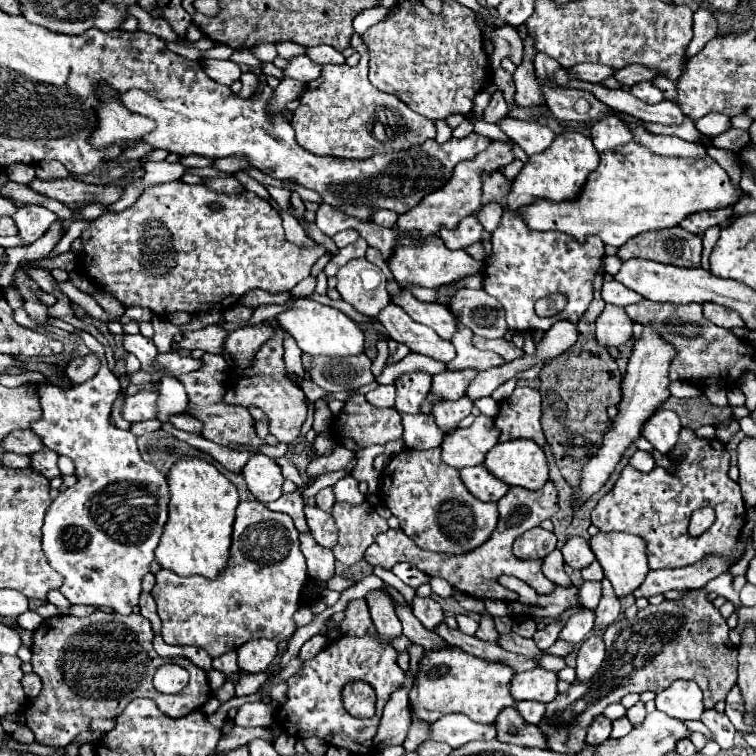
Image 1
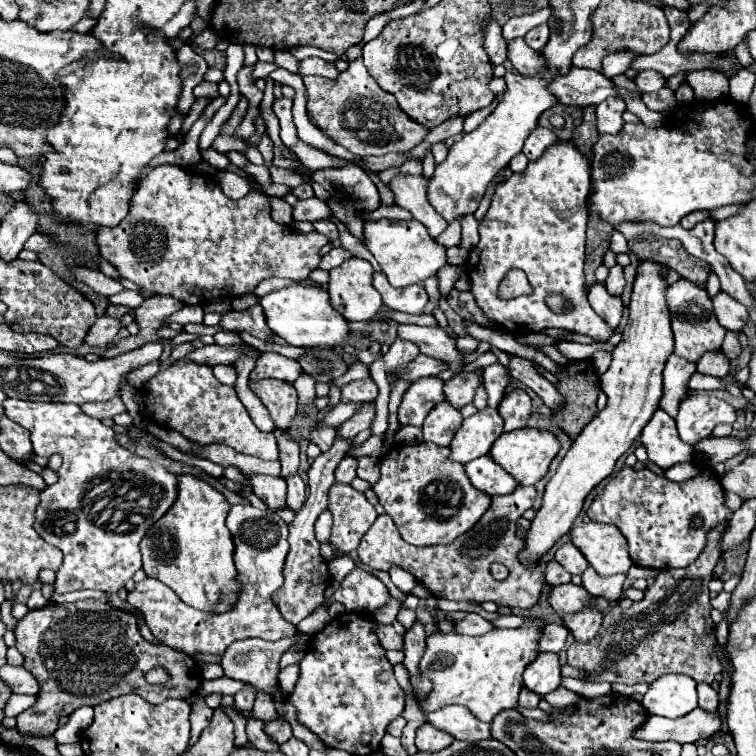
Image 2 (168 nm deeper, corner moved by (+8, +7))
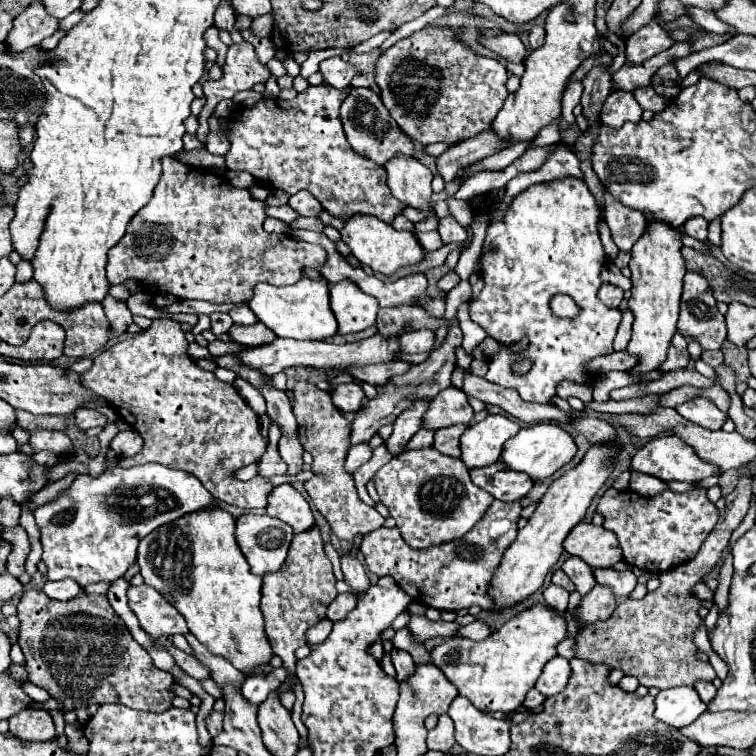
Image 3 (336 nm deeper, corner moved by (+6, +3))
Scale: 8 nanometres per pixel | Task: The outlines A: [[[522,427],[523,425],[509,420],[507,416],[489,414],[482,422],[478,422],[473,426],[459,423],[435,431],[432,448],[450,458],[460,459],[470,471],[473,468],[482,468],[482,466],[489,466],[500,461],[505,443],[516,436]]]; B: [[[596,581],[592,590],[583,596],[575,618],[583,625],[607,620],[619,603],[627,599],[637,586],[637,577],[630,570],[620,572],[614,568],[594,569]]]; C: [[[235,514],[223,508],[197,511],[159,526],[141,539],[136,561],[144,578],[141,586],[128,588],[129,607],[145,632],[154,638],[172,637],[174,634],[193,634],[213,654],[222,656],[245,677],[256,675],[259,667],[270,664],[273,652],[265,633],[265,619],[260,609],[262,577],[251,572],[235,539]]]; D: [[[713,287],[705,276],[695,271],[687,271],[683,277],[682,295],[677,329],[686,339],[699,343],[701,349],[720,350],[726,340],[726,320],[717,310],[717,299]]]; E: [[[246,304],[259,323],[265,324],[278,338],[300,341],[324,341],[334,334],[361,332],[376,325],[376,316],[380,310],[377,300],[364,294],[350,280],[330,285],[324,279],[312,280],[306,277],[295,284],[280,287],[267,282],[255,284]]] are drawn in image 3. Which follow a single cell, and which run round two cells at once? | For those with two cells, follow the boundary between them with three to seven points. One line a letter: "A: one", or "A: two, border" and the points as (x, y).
A: two, border (468, 426), (459, 438), (460, 459)
B: two, border (596, 583), (606, 584), (618, 600)
C: two, border (145, 583), (150, 585), (177, 610), (189, 631)
D: one
E: two, border (330, 285), (328, 287), (329, 307), (337, 322), (336, 331), (338, 333)

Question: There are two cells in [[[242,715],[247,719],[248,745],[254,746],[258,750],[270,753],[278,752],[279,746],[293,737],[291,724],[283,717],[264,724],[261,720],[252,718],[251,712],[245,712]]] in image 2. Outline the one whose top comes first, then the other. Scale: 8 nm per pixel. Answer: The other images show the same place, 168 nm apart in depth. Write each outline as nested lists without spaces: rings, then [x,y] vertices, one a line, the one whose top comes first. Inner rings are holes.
[[[251,712],[242,713],[244,718],[247,719],[247,737],[248,745],[254,746],[254,748],[258,748],[258,750],[264,752],[278,752],[280,749],[280,745],[275,742],[275,740],[270,739],[264,730],[264,723],[261,720],[257,720],[256,718],[252,718]]]
[[[279,717],[276,720],[270,720],[270,722],[266,722],[264,725],[264,730],[266,735],[270,737],[270,739],[275,740],[278,745],[284,744],[291,737],[293,737],[291,724],[284,720],[283,717]]]

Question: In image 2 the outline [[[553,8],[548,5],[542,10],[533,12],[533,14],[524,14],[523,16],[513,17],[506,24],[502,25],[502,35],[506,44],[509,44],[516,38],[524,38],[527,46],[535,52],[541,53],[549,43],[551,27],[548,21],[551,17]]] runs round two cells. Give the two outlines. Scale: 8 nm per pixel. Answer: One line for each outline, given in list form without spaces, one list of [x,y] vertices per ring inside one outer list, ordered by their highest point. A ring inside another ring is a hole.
[[[548,5],[542,10],[533,12],[533,14],[524,14],[523,16],[513,17],[506,24],[502,25],[502,35],[506,44],[509,44],[512,40],[516,38],[524,38],[527,32],[530,32],[531,29],[535,26],[548,24],[548,21],[551,17],[553,8]]]
[[[542,24],[535,26],[530,32],[527,32],[524,36],[524,40],[527,46],[535,52],[541,53],[541,50],[545,48],[546,44],[549,43],[551,27],[548,24]]]

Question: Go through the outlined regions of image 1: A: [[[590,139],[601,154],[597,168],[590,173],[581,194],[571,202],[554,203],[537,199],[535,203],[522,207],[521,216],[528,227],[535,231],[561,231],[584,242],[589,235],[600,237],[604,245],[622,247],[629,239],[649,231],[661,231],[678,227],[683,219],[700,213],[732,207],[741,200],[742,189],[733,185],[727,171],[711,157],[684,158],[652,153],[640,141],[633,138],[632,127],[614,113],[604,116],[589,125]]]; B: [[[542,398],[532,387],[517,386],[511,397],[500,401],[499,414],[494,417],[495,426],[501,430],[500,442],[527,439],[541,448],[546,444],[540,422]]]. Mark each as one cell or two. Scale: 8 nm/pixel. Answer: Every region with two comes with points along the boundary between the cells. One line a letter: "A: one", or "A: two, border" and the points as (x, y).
A: two, border (633, 140), (608, 149), (601, 156)
B: one

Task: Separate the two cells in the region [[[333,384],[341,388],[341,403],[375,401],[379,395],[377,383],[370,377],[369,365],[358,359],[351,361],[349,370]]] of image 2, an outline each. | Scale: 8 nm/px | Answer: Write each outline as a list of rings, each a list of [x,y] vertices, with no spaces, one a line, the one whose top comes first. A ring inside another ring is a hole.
[[[357,359],[351,361],[349,370],[347,370],[343,376],[340,376],[340,378],[335,379],[333,384],[335,384],[337,388],[341,388],[342,386],[349,384],[349,382],[367,378],[370,378],[369,365],[364,364],[361,360]]]
[[[371,377],[362,380],[355,380],[349,382],[346,386],[342,386],[341,389],[341,403],[360,403],[375,401],[377,395],[379,395],[379,389],[377,383],[374,382]]]

